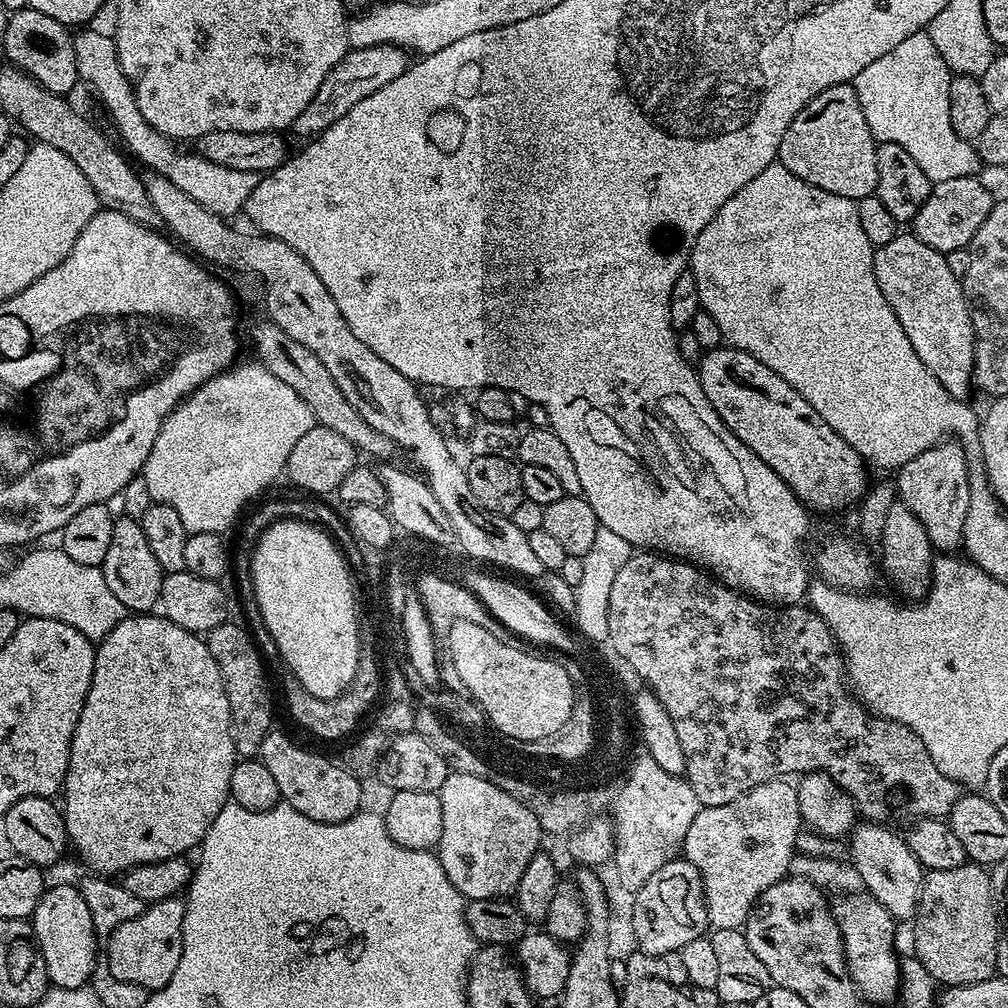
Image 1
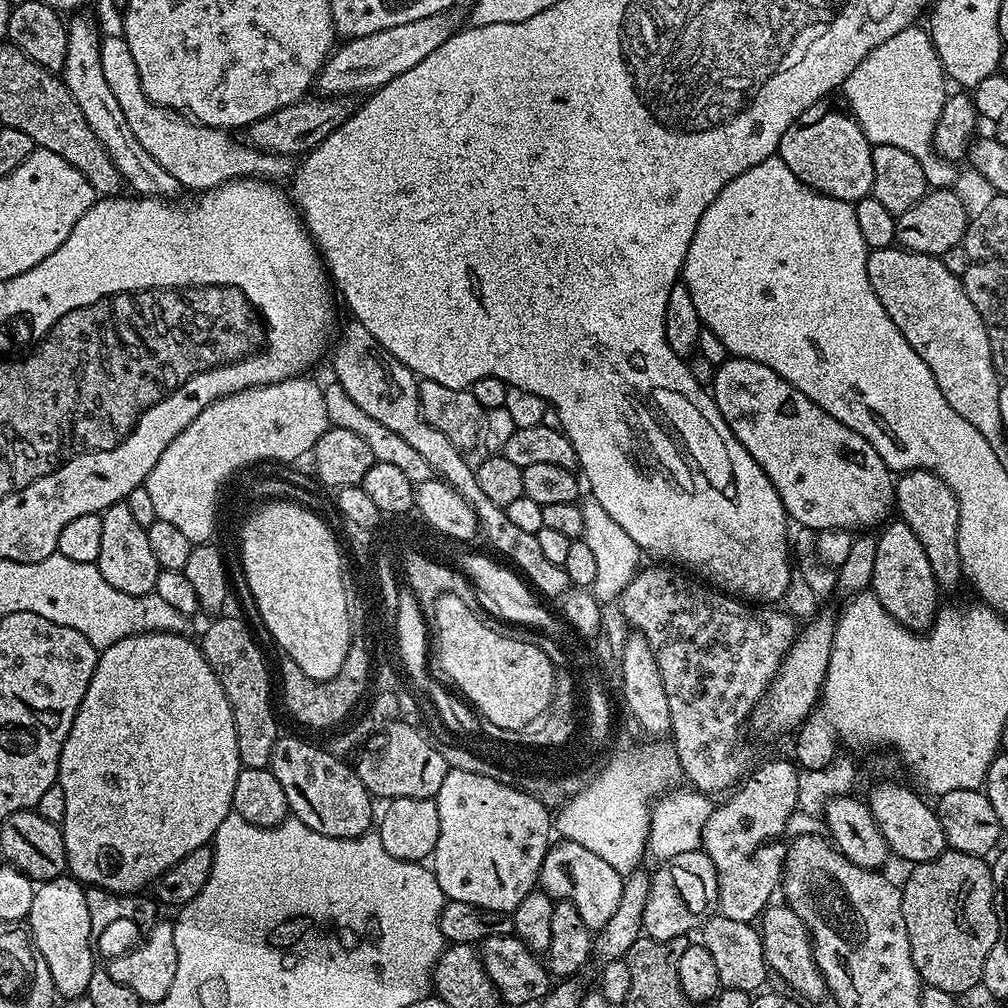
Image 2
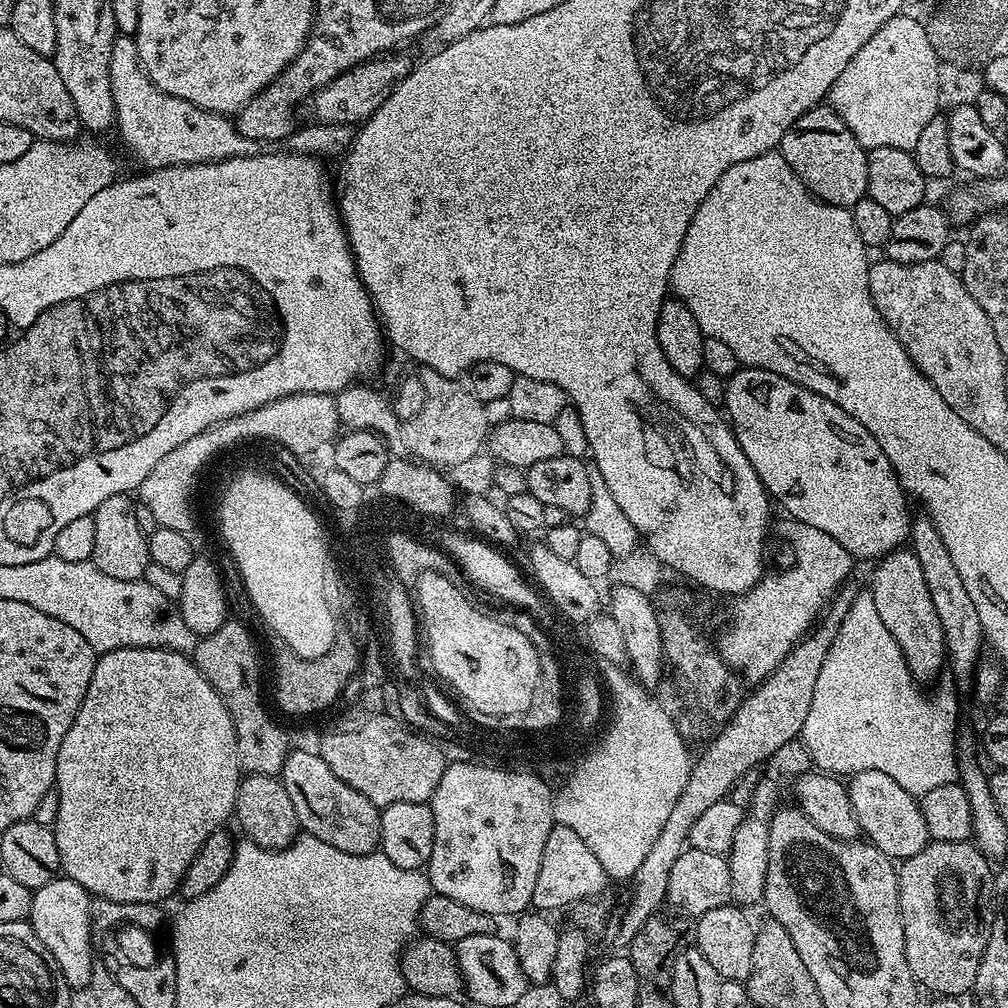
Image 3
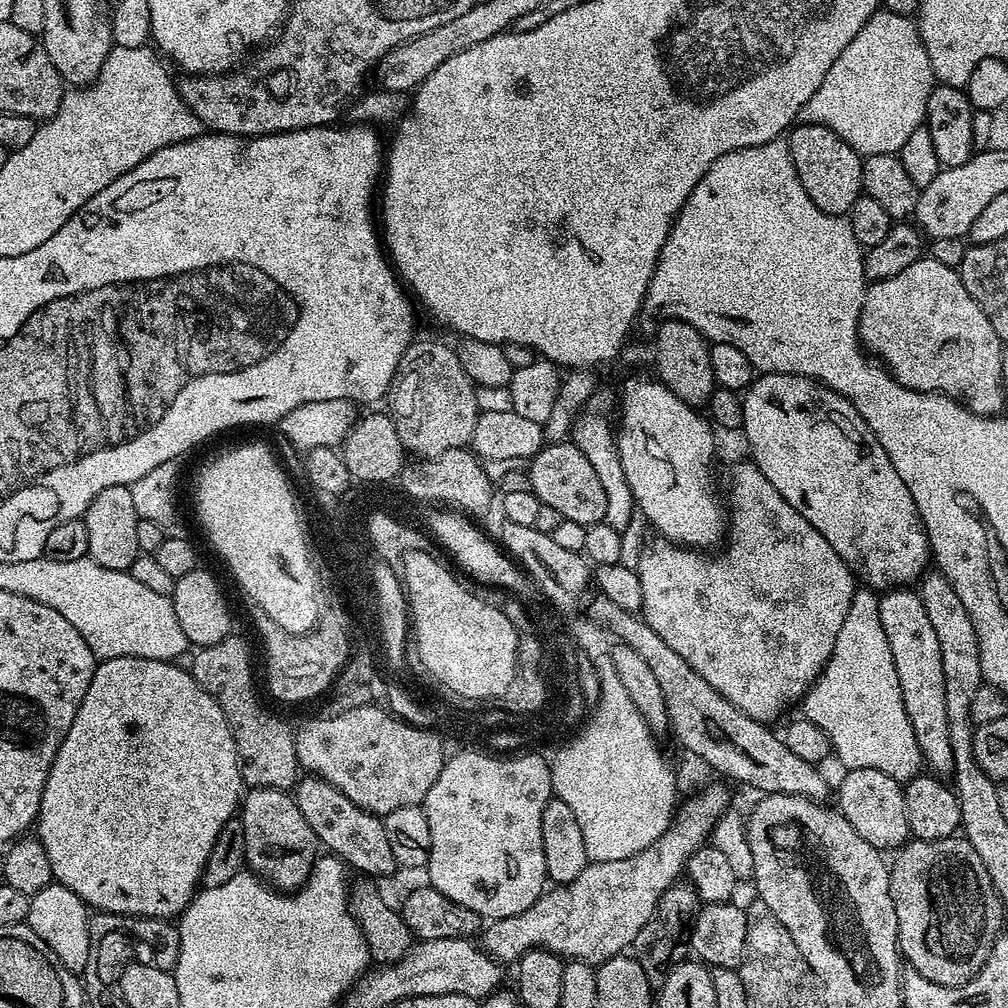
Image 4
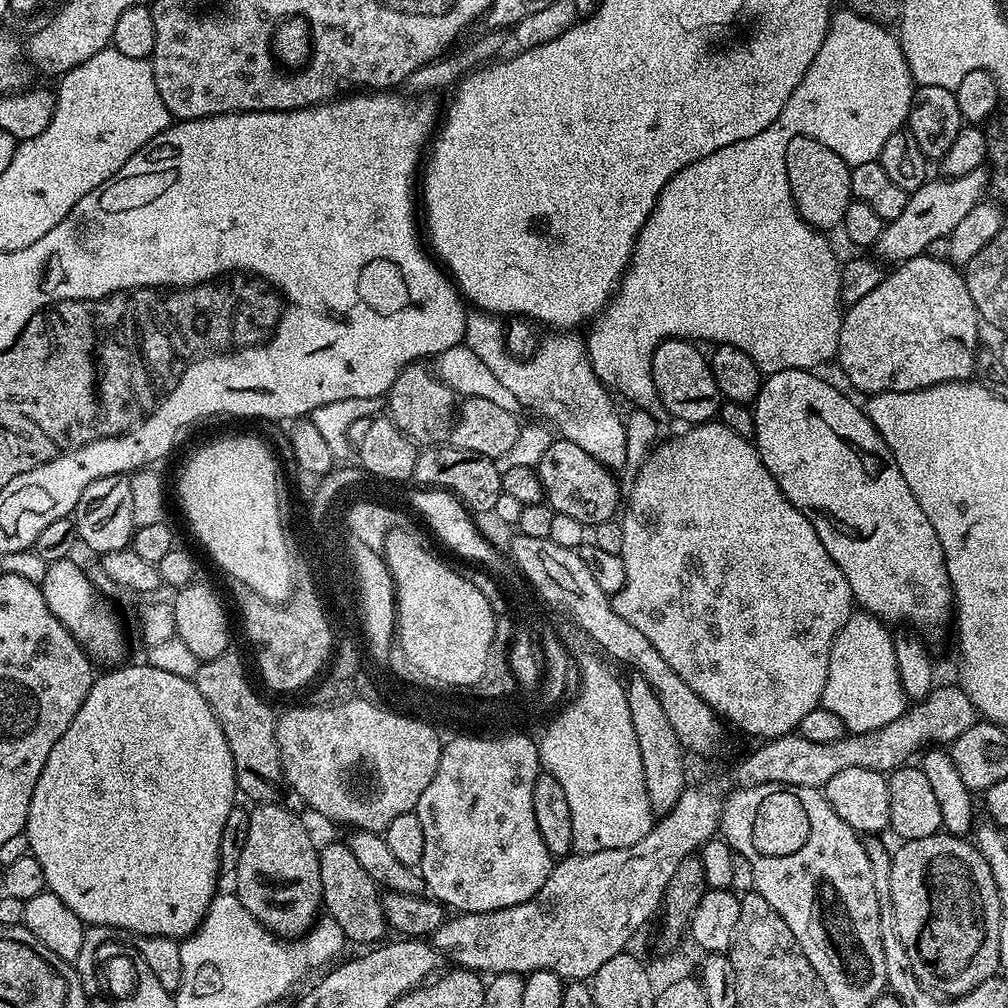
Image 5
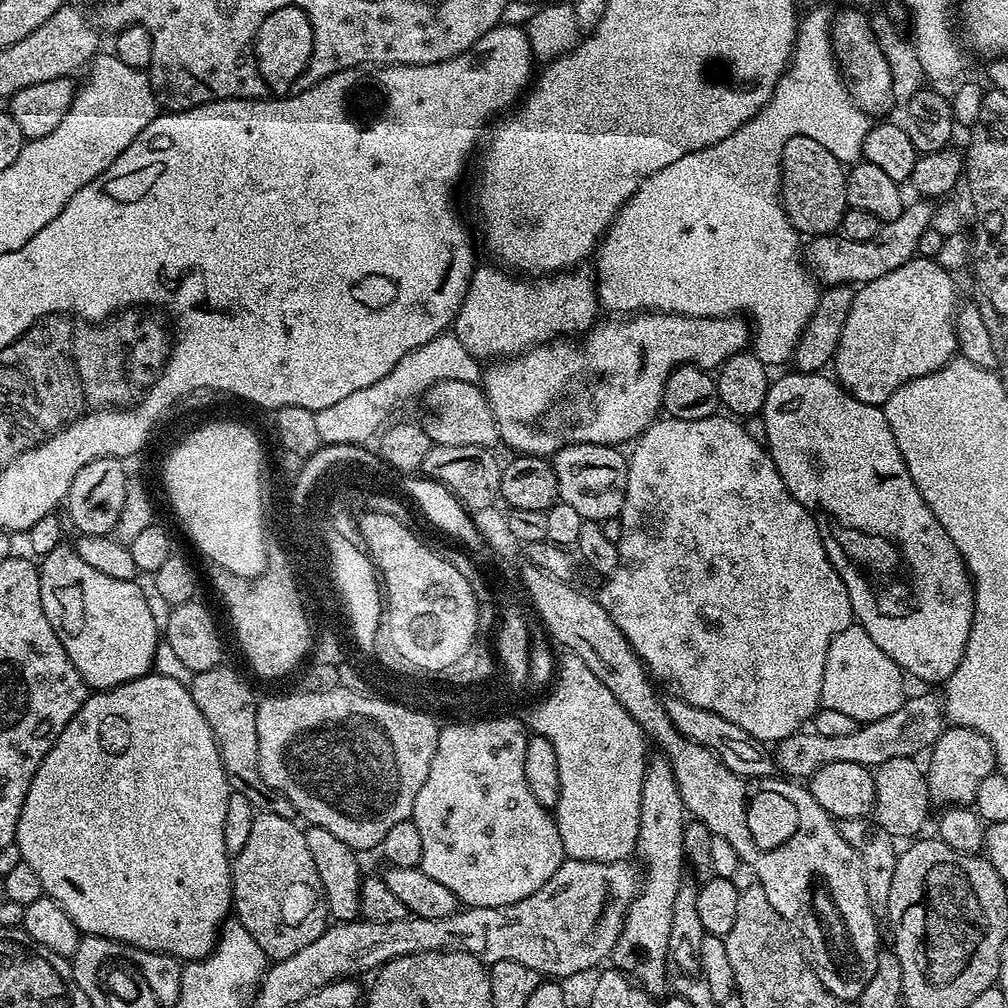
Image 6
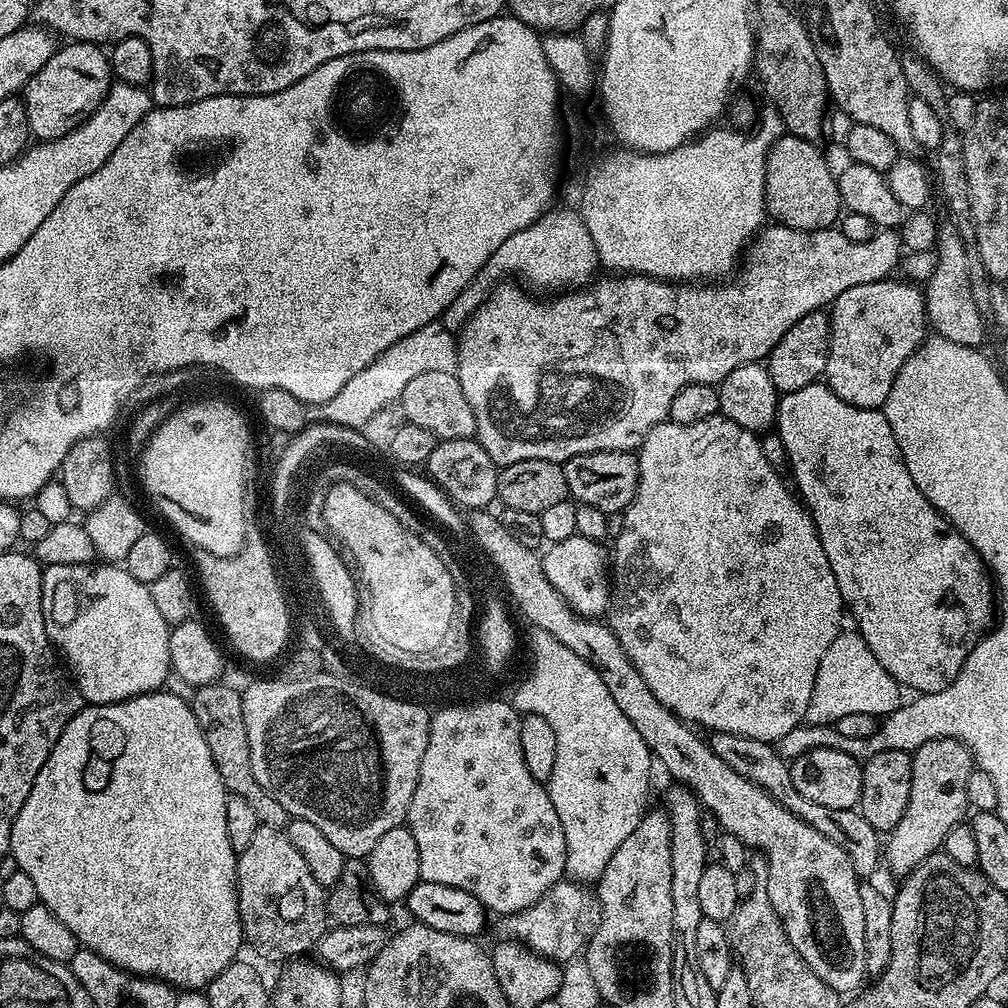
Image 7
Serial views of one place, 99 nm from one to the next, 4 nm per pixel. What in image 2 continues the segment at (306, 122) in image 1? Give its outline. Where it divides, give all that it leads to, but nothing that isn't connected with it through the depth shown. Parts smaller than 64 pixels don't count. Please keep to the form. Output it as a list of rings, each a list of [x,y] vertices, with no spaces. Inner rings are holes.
[[[444,14],[418,18],[418,22],[406,22],[406,26],[390,26],[390,30],[378,30],[374,34],[366,34],[353,40],[345,39],[325,60],[324,67],[316,78],[315,87],[325,96],[355,97],[356,92],[375,92],[386,82],[398,78],[398,74],[406,74],[406,70],[418,66],[418,62],[422,62],[426,54],[438,50],[438,46],[448,40],[448,18]]]

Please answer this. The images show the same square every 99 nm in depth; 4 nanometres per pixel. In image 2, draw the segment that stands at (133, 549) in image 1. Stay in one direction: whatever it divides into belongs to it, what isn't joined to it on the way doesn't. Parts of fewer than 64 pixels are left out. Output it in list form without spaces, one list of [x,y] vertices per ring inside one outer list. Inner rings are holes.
[[[126,502],[111,504],[100,513],[102,518],[102,546],[98,550],[95,565],[106,582],[115,590],[130,595],[155,593],[156,579],[162,569],[150,551],[148,529],[138,526],[134,513]]]

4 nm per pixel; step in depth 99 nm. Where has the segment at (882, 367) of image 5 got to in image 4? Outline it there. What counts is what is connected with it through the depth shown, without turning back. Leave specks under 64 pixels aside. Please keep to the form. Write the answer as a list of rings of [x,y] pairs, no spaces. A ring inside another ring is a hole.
[[[921,258],[918,262],[906,266],[906,270],[902,270],[902,274],[894,274],[894,278],[869,283],[864,294],[862,310],[858,314],[858,320],[860,320],[858,335],[861,345],[877,361],[882,362],[883,367],[888,369],[892,378],[902,386],[906,386],[915,392],[935,392],[941,396],[951,396],[953,400],[959,400],[963,408],[969,408],[979,416],[995,417],[997,414],[1003,413],[1000,411],[1004,408],[1004,384],[1006,384],[1006,378],[1002,374],[1002,354],[1005,349],[1002,347],[1002,341],[998,338],[998,334],[994,334],[994,326],[990,326],[990,318],[986,318],[980,303],[974,298],[970,298],[970,290],[966,290],[957,269],[942,266],[942,262],[931,258]]]

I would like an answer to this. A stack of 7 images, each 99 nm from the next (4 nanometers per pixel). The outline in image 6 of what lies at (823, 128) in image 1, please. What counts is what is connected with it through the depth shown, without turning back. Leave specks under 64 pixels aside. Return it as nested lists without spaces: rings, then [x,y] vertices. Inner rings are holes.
[[[799,136],[790,138],[782,150],[780,199],[797,232],[808,238],[835,233],[848,208],[846,168],[828,146],[825,141]]]

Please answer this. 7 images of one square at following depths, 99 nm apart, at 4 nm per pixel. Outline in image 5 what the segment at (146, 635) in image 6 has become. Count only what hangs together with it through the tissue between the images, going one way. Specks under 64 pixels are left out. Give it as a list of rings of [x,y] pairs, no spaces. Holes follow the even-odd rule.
[[[66,558],[51,561],[41,582],[43,596],[51,612],[64,626],[81,648],[95,661],[105,664],[119,663],[124,657],[124,634],[117,618],[99,602],[99,593],[90,581],[87,571]]]

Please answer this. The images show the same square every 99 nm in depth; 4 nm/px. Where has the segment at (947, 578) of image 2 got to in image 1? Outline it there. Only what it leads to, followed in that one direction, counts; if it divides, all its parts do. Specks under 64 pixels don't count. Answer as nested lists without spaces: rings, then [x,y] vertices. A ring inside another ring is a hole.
[[[948,438],[930,450],[922,450],[922,454],[910,458],[898,469],[894,483],[899,503],[914,510],[918,522],[926,526],[933,549],[940,554],[955,553],[964,539],[966,514],[970,510],[968,455],[963,444]]]

